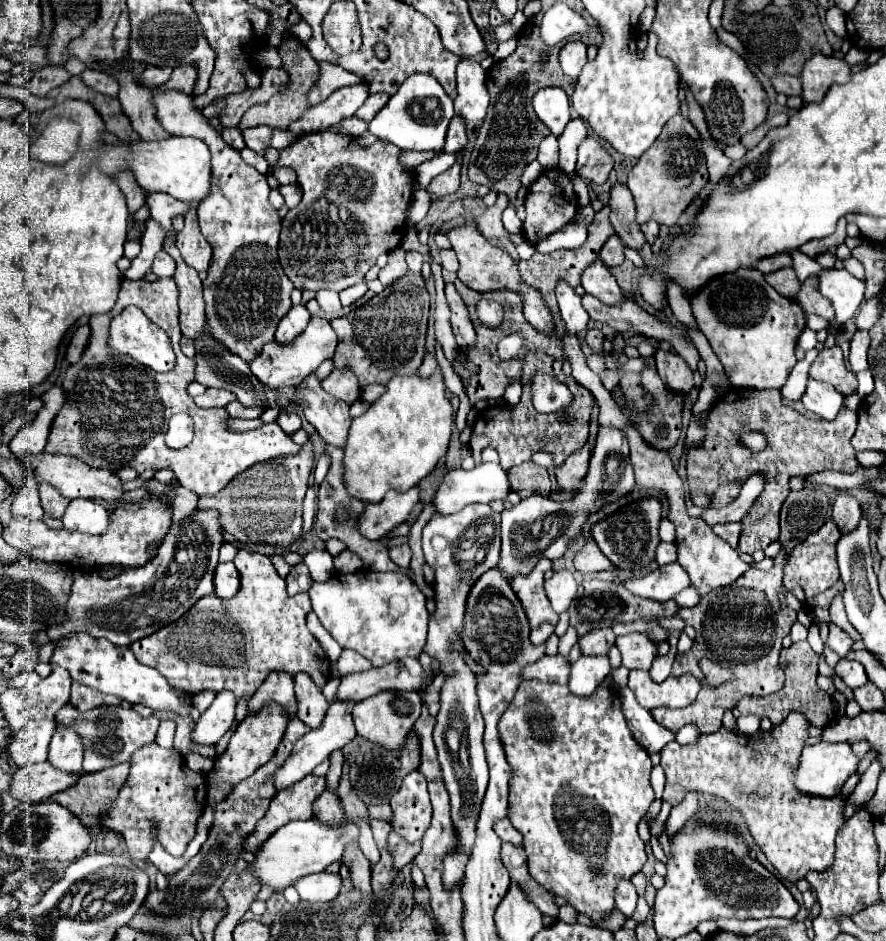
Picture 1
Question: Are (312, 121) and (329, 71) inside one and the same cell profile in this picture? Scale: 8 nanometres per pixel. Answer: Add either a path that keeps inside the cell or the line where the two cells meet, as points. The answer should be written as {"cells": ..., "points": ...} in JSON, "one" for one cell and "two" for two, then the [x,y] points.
{"cells":"two","points":[[310,107],[319,105],[323,100],[326,100],[334,91],[336,91],[336,89],[339,89],[340,87],[358,85],[358,83],[363,83]]}

